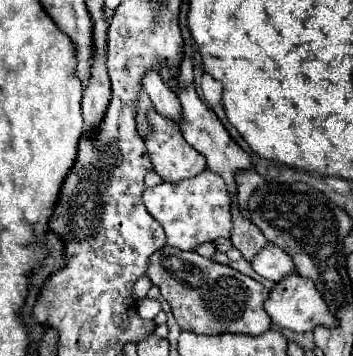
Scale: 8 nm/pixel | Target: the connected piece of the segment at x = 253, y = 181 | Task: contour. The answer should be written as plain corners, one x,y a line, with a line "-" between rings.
239,170
235,172
235,182
237,182
237,192
239,192
239,206
243,208
247,196
251,196
251,192
259,186
259,184
265,184
265,180
253,170

